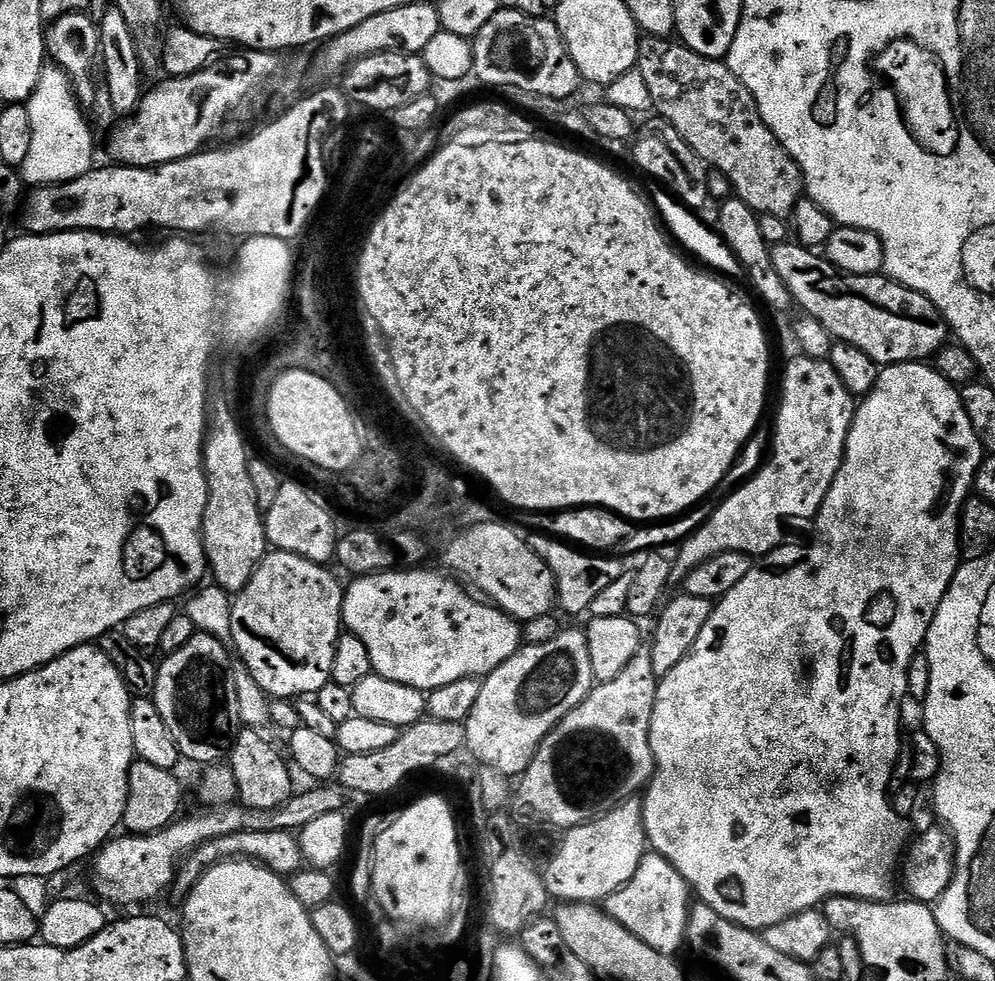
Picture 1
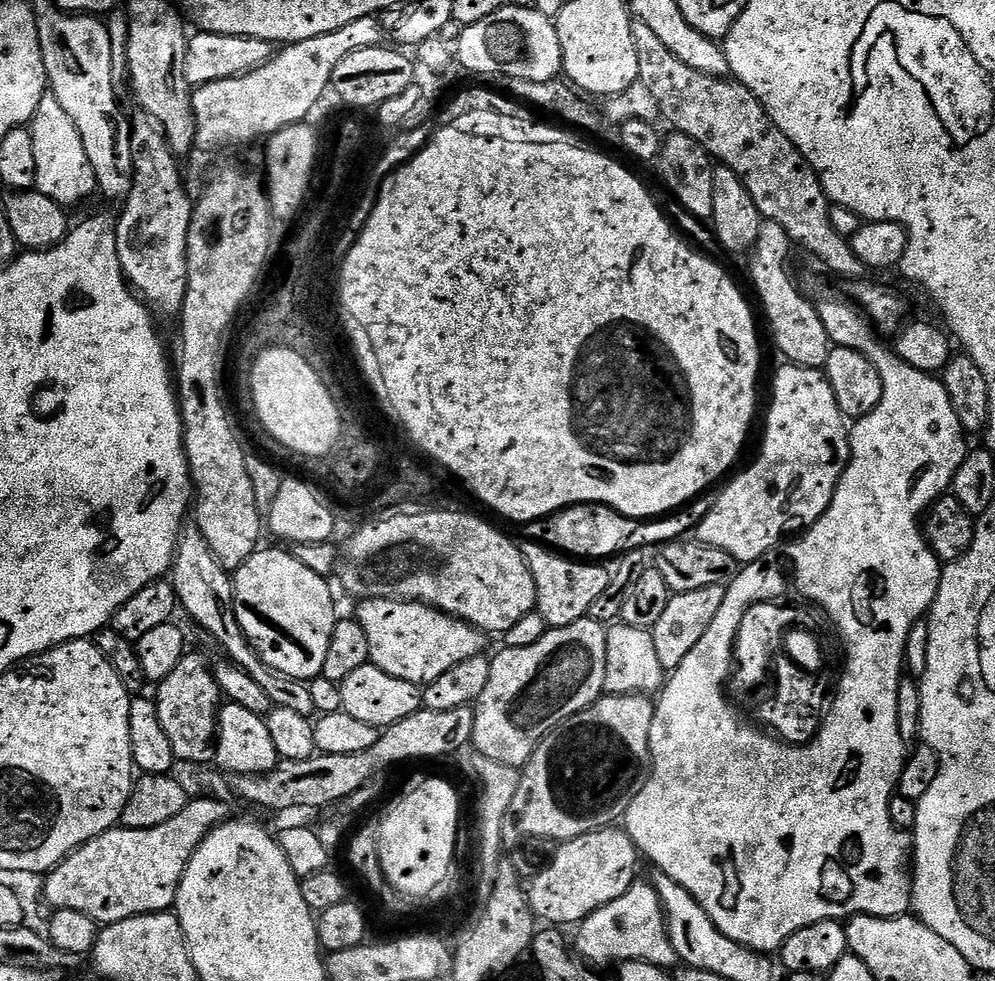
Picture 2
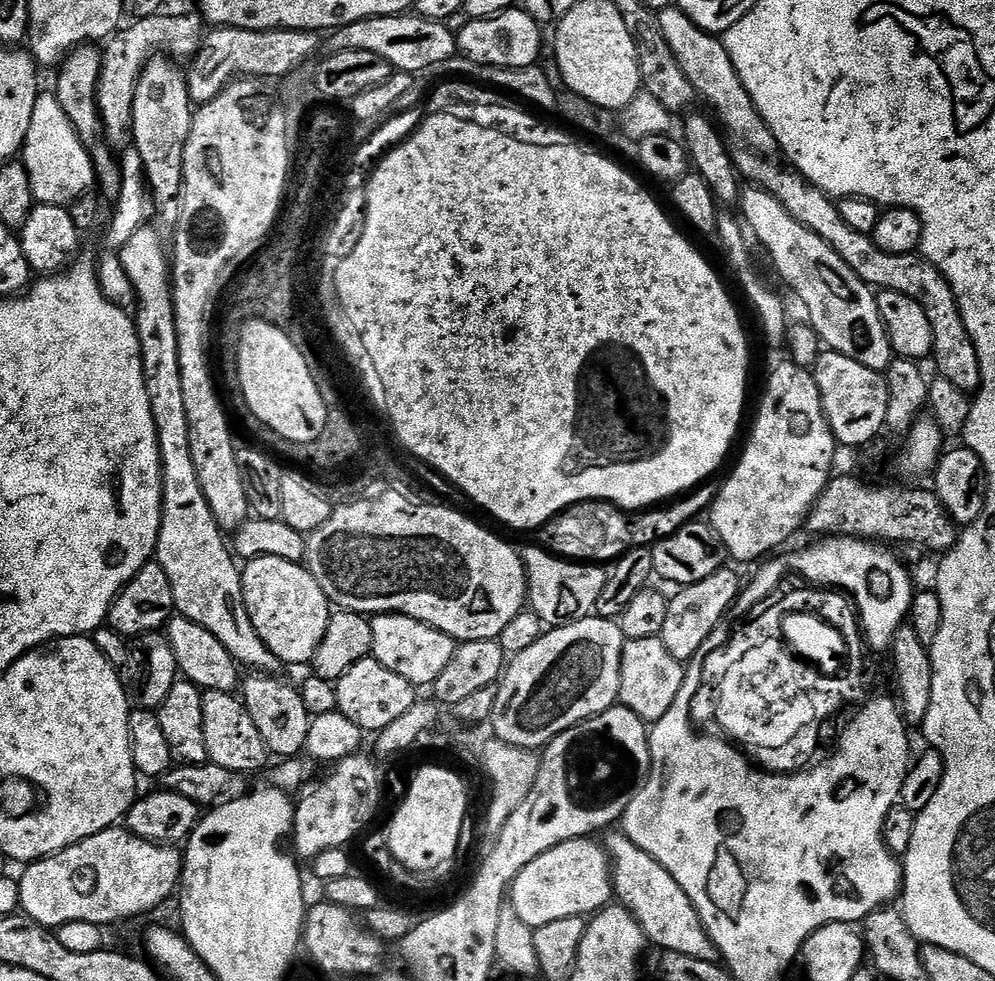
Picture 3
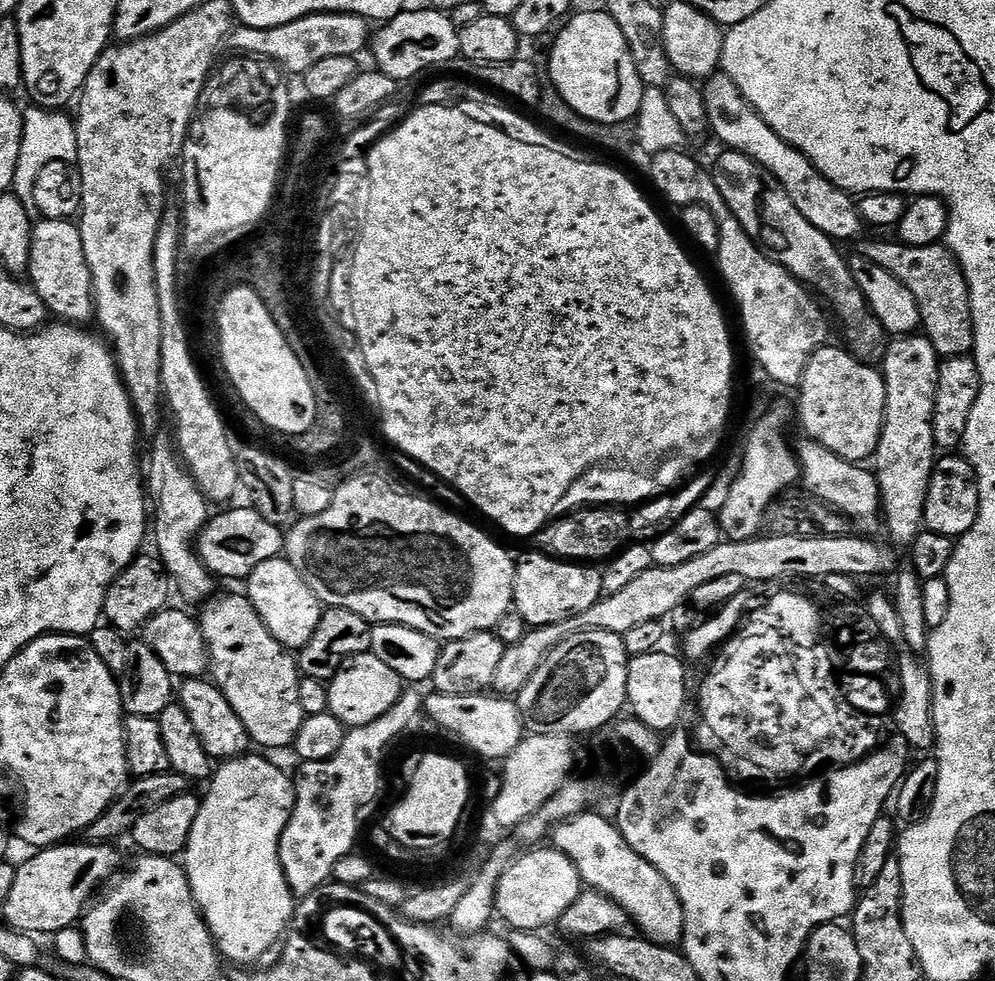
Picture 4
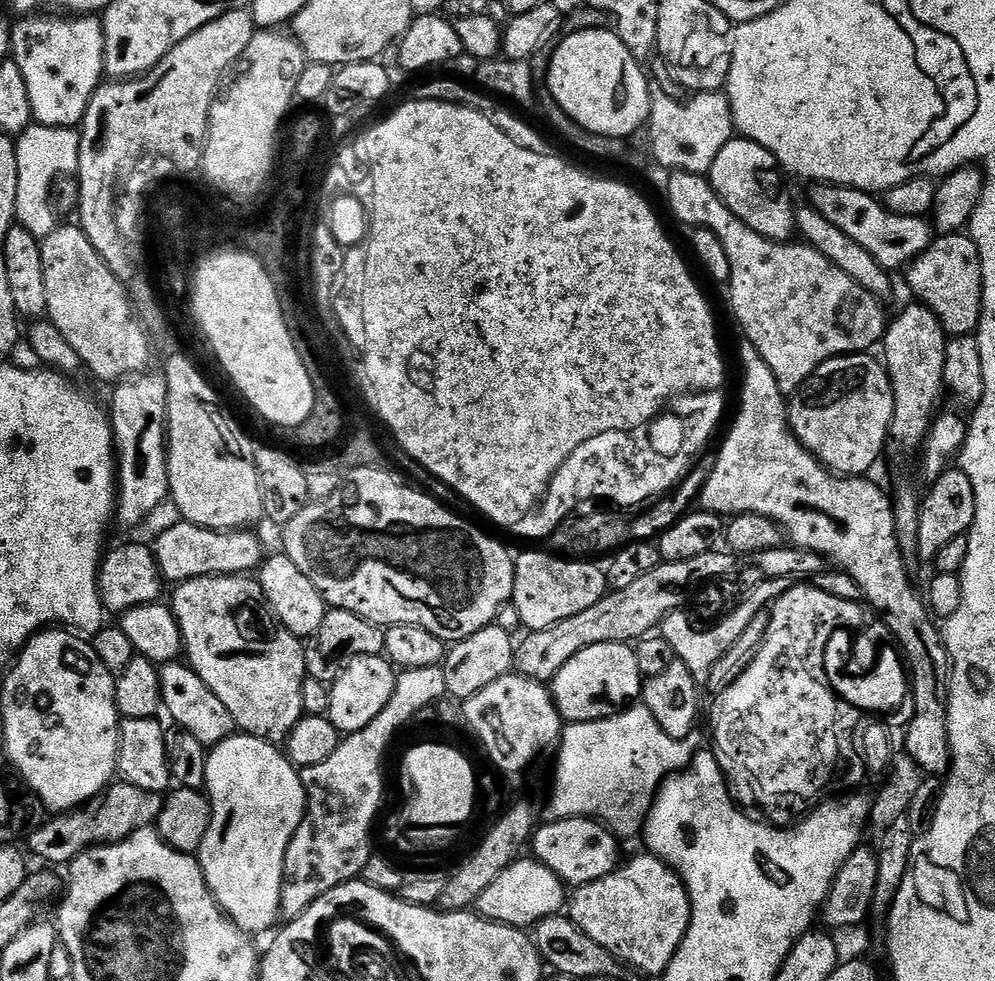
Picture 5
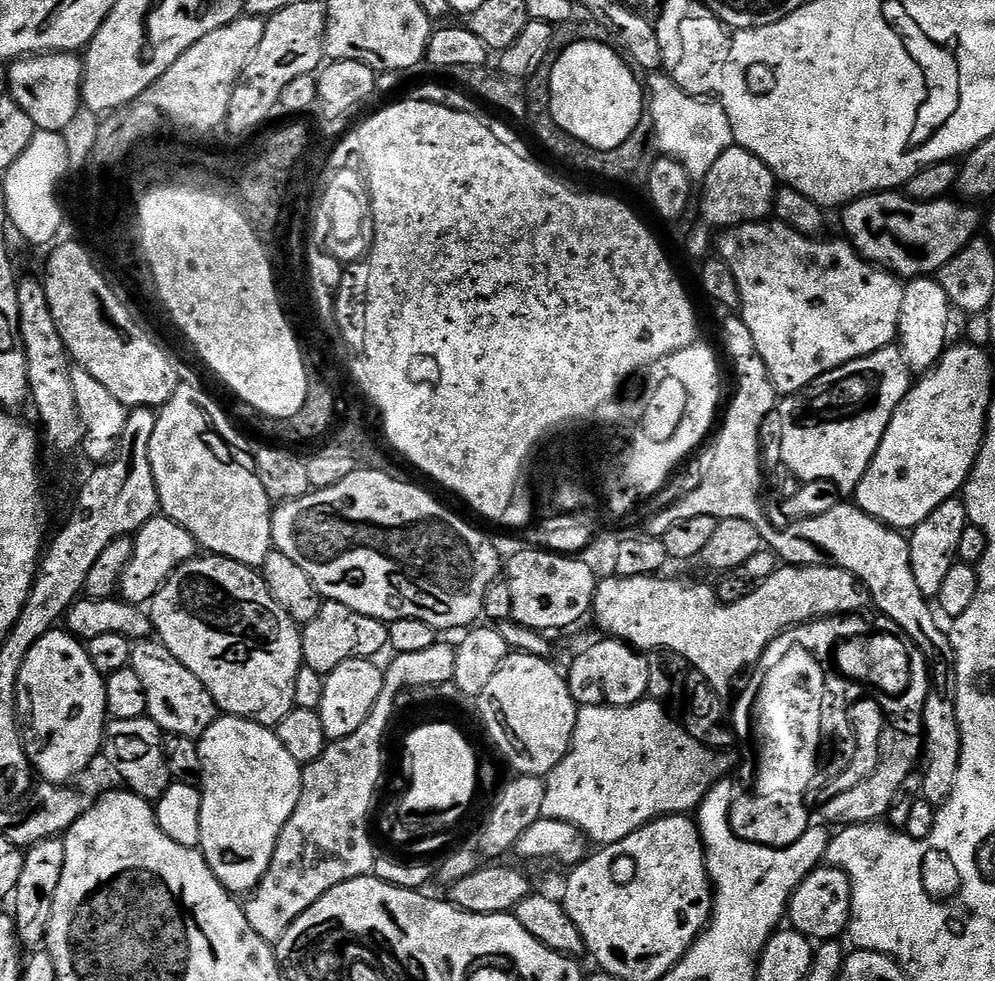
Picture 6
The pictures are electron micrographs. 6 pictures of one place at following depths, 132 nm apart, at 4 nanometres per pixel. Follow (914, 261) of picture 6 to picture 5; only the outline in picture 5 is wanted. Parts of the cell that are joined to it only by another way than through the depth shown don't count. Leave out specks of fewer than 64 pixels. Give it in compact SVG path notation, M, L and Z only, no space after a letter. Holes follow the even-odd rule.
M816 186L811 189L810 207L818 210L826 222L838 226L842 234L847 234L870 253L870 258L878 262L889 274L907 269L909 264L931 246L934 239L934 228L925 217L902 218L902 214L894 214L886 210L883 203L873 193L863 192L857 188L839 186Z

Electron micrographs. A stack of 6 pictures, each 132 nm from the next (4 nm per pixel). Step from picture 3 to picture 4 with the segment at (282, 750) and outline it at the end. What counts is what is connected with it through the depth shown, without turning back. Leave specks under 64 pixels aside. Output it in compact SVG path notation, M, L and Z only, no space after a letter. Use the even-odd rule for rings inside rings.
M213 595L198 616L208 647L211 679L222 690L226 702L234 706L234 714L242 718L253 745L291 749L305 718L298 702L302 673L297 657L266 630L266 622L262 622L247 595L220 595Z

